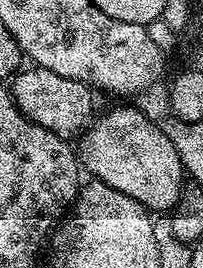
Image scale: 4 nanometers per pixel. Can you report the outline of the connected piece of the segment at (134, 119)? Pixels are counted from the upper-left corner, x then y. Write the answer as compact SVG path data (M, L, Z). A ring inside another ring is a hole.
M121 105L125 106L106 109L86 126L85 133L79 138L80 165L86 175L115 188L115 192L123 192L123 196L131 196L131 200L146 210L172 211L187 183L185 165L179 160L179 152L175 144L159 132L157 124L136 105Z

